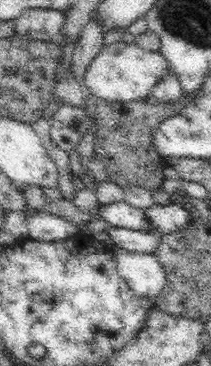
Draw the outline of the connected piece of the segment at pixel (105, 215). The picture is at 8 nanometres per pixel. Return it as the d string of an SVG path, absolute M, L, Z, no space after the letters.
M124 199L115 203L107 203L107 205L99 204L95 210L97 210L98 219L110 227L140 231L145 230L148 225L143 210L125 203Z

